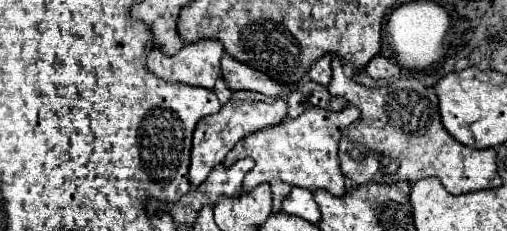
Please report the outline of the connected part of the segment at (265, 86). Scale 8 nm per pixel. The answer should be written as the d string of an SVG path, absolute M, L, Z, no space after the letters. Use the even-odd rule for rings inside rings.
M224 55L220 65L222 65L222 77L230 91L258 91L268 97L282 95L284 91L288 91L280 83L266 79L266 75L262 75L260 71L254 71L254 69L246 67L244 63L230 59L230 55Z

